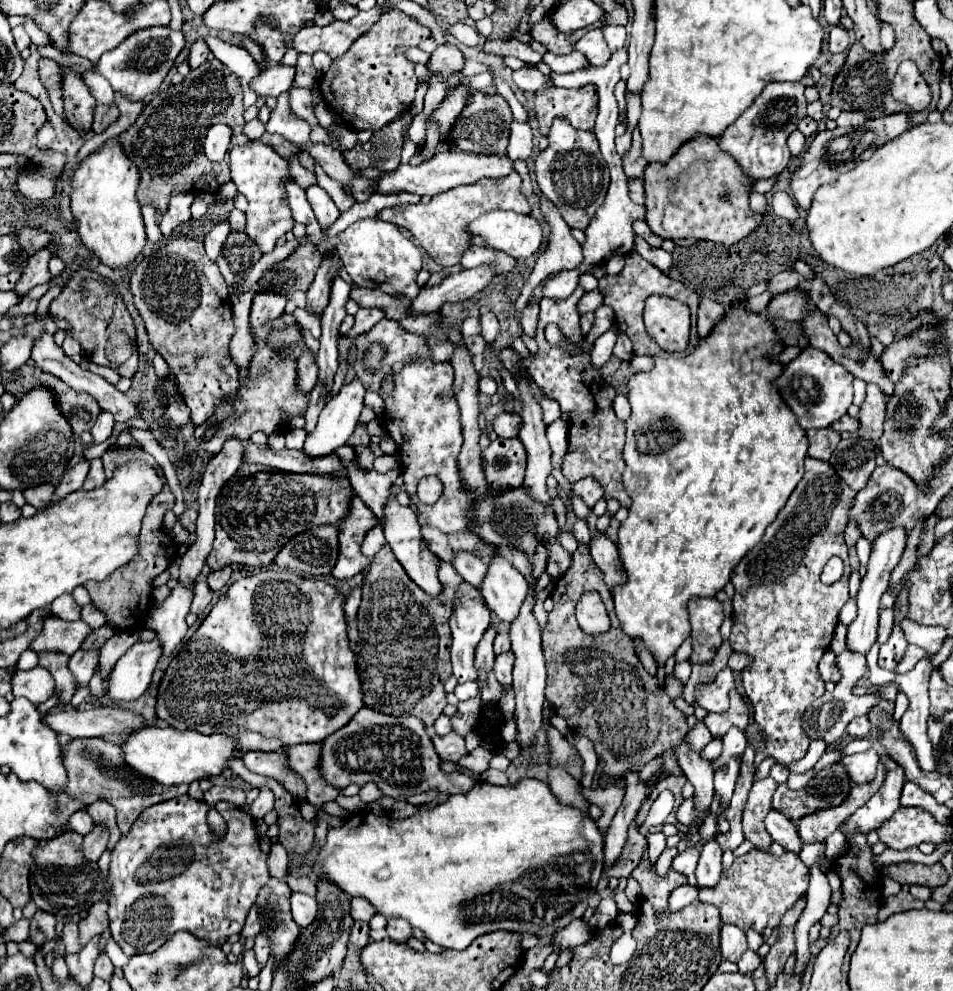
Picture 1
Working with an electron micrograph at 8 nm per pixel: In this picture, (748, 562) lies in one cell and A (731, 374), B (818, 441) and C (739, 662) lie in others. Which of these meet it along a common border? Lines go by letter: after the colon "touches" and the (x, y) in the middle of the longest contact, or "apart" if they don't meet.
A: touches (772, 520)
B: touches (816, 458)
C: touches (746, 653)

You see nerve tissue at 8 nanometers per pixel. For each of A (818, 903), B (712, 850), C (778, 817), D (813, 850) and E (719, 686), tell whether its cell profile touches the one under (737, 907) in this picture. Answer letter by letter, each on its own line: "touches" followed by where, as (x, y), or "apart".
A: touches (808, 883)
B: touches (715, 883)
C: touches (792, 851)
D: touches (803, 863)
E: apart

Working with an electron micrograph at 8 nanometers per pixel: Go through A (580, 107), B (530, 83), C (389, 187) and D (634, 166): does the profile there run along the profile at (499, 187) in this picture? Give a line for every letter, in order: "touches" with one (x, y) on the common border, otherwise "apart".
A: apart
B: apart
C: touches (472, 183)
D: apart

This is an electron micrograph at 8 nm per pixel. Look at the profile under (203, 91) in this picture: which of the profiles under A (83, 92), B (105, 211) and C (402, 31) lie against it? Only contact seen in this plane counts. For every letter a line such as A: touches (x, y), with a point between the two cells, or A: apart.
A: apart
B: touches (133, 166)
C: apart

